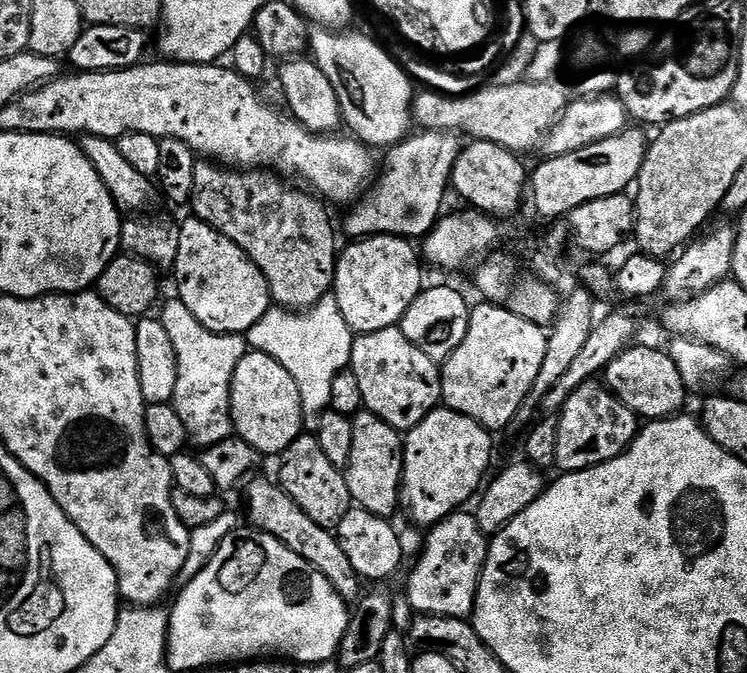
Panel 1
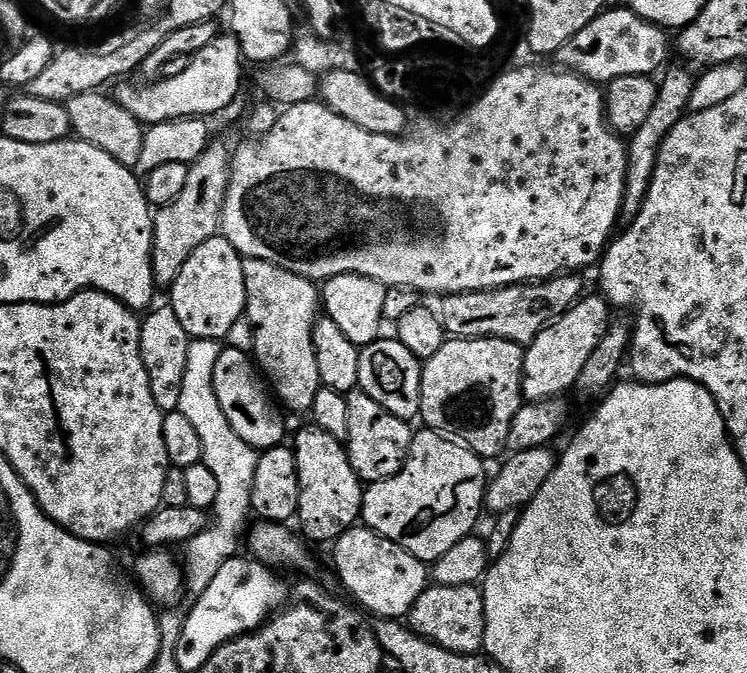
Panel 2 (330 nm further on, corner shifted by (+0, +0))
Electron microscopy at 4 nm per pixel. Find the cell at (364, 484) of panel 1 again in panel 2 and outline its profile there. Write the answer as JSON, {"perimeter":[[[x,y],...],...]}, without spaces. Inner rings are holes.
{"perimeter":[[[362,391],[347,393],[346,402],[350,434],[346,441],[350,466],[354,466],[354,474],[365,485],[376,484],[379,480],[388,480],[398,474],[404,465],[404,459],[412,445],[414,428],[411,423],[386,410],[386,406],[378,406],[370,394]]]}

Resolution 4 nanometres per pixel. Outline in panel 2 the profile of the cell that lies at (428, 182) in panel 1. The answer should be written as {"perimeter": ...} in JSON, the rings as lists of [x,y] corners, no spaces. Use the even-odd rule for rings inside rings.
{"perimeter":[[[627,6],[608,8],[596,16],[590,26],[582,26],[570,42],[562,45],[554,53],[554,60],[561,69],[581,76],[583,80],[607,86],[618,78],[659,73],[668,60],[668,36],[660,25],[642,19]]]}

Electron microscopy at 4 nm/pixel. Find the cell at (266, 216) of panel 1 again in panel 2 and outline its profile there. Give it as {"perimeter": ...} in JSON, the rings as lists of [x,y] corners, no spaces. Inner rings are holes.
{"perimeter":[[[245,259],[244,277],[244,310],[252,327],[251,355],[275,399],[285,409],[288,407],[292,412],[311,413],[314,397],[322,387],[318,358],[314,358],[314,326],[322,312],[321,289],[313,281],[282,266],[261,260]]]}

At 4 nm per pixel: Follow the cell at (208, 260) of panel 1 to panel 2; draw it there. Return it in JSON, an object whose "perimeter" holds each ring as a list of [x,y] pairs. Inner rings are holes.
{"perimeter":[[[222,234],[202,242],[186,266],[178,274],[170,289],[170,306],[178,314],[178,322],[187,330],[189,337],[198,340],[223,341],[230,334],[230,326],[244,315],[246,306],[246,278],[244,277],[245,257]]]}

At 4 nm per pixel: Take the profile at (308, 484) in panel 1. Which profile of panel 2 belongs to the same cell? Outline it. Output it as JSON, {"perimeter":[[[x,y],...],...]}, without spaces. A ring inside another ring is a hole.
{"perimeter":[[[315,426],[307,427],[297,434],[296,444],[294,443],[300,491],[299,531],[309,541],[335,542],[343,532],[361,519],[365,485],[358,478],[358,474],[354,474],[354,466],[350,466],[347,447],[338,438],[330,438],[326,430]]]}

